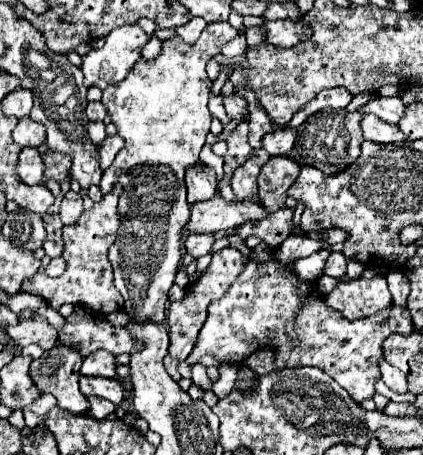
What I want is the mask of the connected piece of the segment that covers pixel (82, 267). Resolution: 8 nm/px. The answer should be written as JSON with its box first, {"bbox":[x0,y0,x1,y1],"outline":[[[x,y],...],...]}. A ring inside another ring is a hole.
{"bbox":[21,194,123,314],"outline":[[[105,194],[101,202],[93,204],[91,210],[85,210],[81,214],[81,218],[75,226],[63,228],[63,242],[65,242],[63,258],[67,260],[67,270],[63,272],[63,276],[49,278],[47,274],[37,272],[31,278],[23,280],[21,292],[41,296],[55,310],[59,310],[67,302],[85,304],[103,314],[121,310],[123,298],[119,298],[119,290],[115,290],[113,270],[111,270],[111,262],[107,258],[107,250],[115,242],[117,224],[119,224],[117,198],[115,198],[115,194]]]}

